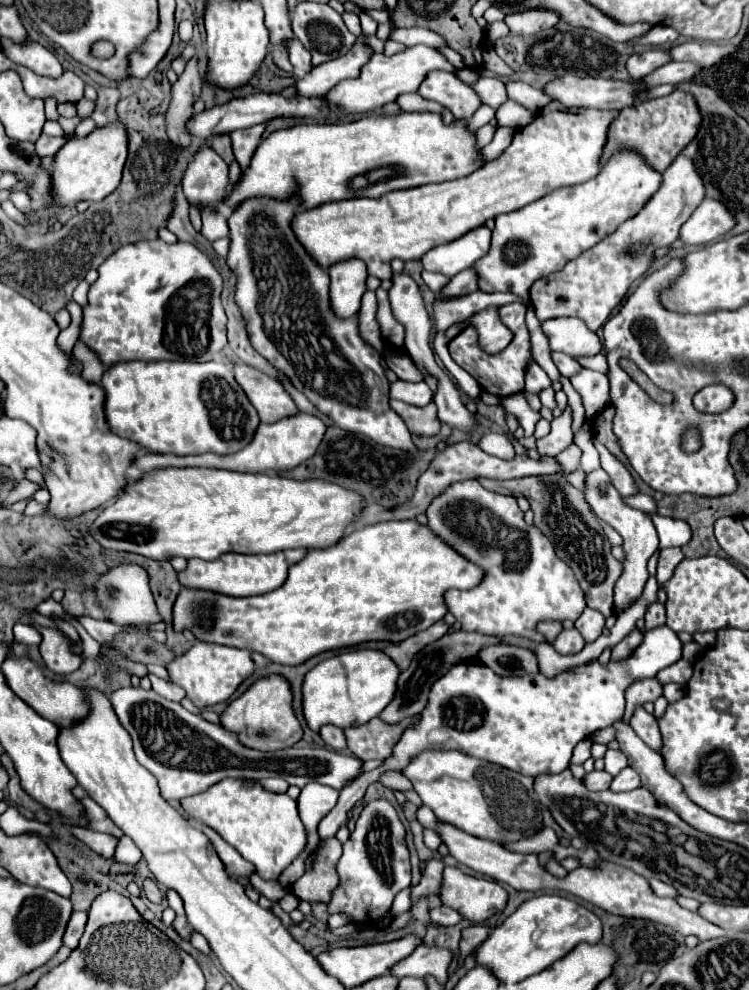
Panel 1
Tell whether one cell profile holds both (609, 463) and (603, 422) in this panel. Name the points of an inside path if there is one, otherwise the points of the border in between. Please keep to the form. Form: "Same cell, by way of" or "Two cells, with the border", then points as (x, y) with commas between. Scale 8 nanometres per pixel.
Two cells, with the border (593, 433), (595, 434), (595, 437), (598, 439), (598, 442), (603, 443), (603, 445), (605, 445), (605, 447), (607, 447), (608, 449)

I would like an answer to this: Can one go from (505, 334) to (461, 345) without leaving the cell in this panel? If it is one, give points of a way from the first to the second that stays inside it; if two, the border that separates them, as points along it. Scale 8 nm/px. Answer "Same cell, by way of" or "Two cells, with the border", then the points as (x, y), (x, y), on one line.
Two cells, with the border (462, 328), (474, 327), (477, 330), (478, 344), (480, 344), (483, 351), (491, 355), (500, 353), (512, 341), (512, 333), (498, 318), (498, 306)

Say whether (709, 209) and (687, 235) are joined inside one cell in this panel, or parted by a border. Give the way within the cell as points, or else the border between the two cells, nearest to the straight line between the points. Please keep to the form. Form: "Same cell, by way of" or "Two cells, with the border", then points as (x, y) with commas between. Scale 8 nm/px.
Same cell, by way of (696, 222)

